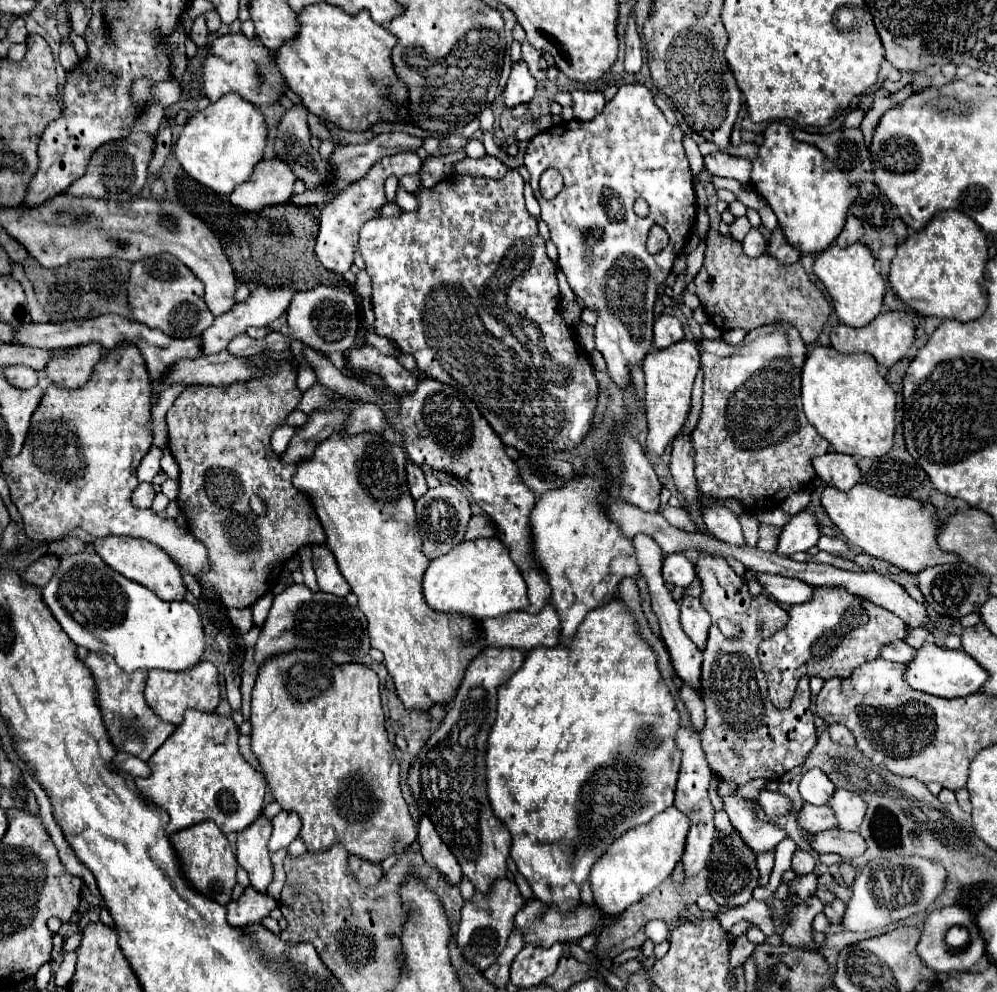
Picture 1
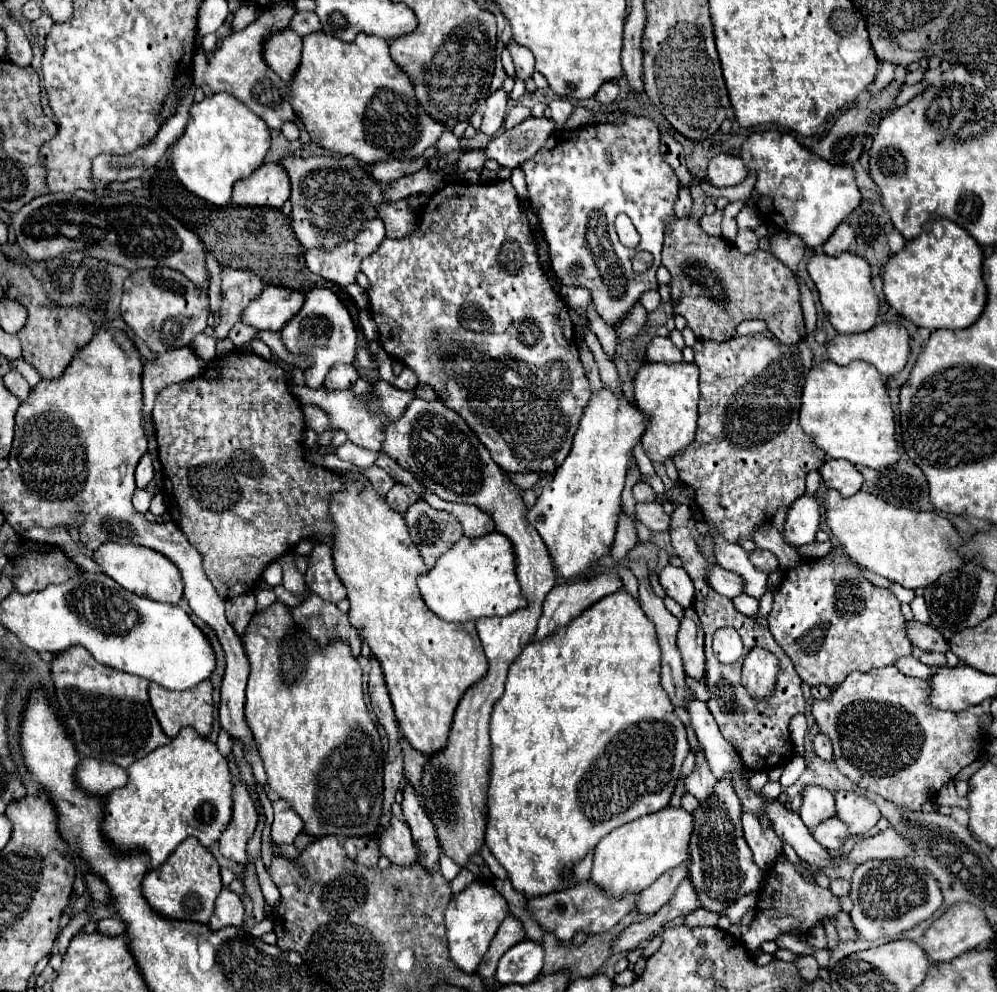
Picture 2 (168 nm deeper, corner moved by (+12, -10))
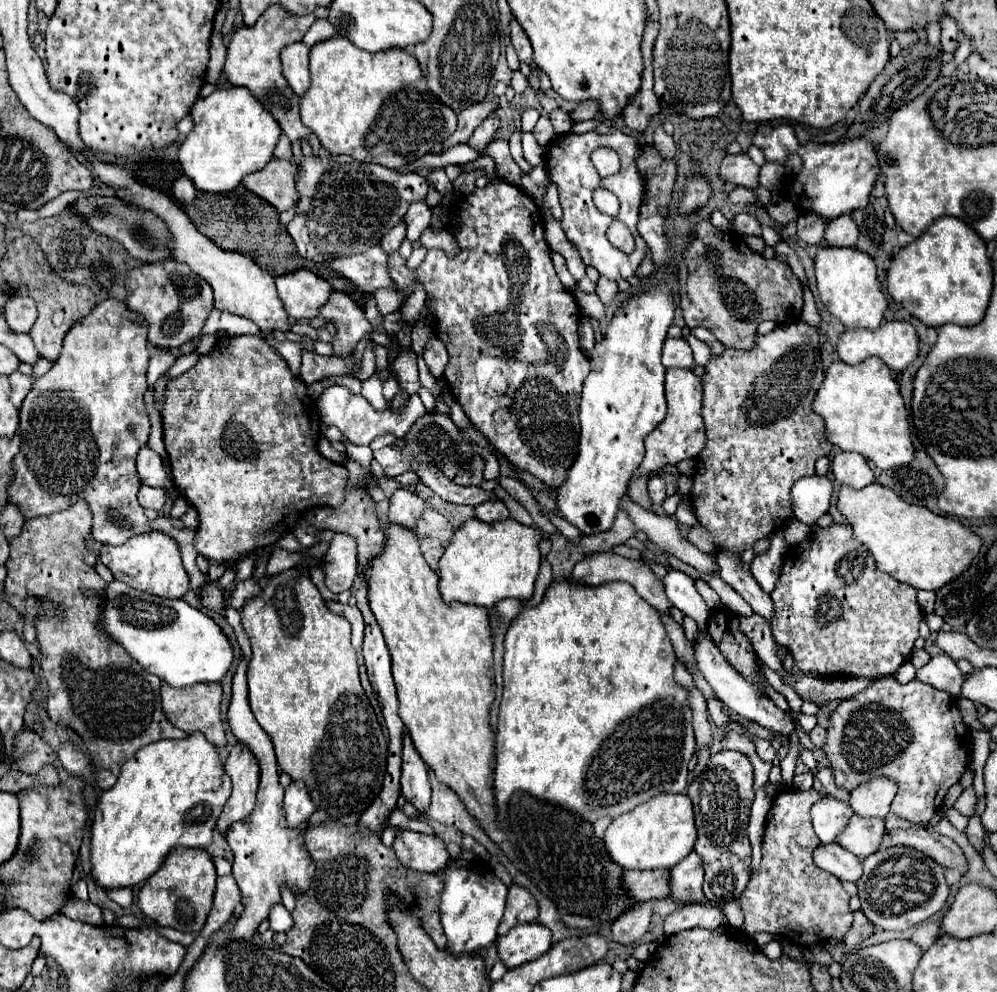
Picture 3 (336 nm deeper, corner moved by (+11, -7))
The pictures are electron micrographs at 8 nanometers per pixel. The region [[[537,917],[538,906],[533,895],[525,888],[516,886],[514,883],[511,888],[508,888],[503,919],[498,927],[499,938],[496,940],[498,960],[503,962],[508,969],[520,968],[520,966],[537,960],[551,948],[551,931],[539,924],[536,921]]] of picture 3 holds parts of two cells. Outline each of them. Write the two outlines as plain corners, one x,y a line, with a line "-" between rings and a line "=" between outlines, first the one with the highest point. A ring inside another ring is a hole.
514,883
511,888
508,888
503,919
498,927
498,937
505,936
509,930
518,925
535,922
537,917
538,906
533,895
=
537,921
521,924
496,940
498,957
508,969
520,968
551,948
551,931

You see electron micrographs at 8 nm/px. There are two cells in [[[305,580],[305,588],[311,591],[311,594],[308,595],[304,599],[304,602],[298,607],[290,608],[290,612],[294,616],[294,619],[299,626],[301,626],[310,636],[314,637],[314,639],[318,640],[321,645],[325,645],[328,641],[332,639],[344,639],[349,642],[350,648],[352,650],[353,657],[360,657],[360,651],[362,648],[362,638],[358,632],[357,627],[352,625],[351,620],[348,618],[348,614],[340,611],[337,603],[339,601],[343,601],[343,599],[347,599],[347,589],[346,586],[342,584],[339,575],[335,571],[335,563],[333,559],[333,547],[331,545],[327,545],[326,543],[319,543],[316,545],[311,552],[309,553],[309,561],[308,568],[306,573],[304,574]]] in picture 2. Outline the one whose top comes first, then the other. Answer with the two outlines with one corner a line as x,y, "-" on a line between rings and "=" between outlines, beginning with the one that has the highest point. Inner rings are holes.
319,543
311,550
304,580
305,588
321,599
334,604
347,599
346,586
335,571
333,547
330,544
=
311,593
304,599
304,602
300,606
290,608
290,612
292,612
299,626
306,630
314,639
318,640
322,646
332,639
341,638
349,642
353,657
360,657
363,640
360,637
357,627
352,625
351,620
349,620
348,614
340,611
337,604
321,599
320,596

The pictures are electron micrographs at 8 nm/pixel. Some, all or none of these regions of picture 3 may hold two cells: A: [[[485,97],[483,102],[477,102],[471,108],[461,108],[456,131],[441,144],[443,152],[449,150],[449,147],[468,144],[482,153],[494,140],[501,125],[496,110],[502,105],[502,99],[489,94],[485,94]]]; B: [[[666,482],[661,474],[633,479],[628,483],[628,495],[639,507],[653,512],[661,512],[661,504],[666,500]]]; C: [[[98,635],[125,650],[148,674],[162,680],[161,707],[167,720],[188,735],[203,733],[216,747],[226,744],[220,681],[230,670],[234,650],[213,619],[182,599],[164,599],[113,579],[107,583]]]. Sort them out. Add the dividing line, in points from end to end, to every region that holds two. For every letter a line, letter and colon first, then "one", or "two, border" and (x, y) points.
A: two, border (495, 110), (489, 113), (476, 126), (469, 137), (468, 143)
B: two, border (648, 477), (646, 483), (648, 496), (659, 507)
C: two, border (162, 682), (164, 681), (174, 687), (184, 687), (204, 681), (219, 682)

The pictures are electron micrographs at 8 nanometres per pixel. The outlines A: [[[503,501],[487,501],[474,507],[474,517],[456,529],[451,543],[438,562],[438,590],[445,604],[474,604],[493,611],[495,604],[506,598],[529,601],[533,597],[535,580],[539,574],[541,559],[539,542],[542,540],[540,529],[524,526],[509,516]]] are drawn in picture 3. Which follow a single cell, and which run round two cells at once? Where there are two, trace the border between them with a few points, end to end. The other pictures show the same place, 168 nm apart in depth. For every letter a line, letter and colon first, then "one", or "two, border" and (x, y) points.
A: two, border (474, 516), (476, 519), (487, 523), (509, 517)

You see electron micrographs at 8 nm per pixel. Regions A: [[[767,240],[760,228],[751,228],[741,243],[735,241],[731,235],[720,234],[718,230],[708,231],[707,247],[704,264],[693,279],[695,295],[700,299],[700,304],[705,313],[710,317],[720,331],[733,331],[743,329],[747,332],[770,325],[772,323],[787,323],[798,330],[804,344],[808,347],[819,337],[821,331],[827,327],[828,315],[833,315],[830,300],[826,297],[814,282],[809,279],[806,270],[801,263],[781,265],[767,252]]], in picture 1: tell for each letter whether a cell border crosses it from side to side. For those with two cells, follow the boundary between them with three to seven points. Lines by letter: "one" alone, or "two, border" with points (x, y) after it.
A: two, border (741, 243), (743, 252), (751, 258), (766, 252)

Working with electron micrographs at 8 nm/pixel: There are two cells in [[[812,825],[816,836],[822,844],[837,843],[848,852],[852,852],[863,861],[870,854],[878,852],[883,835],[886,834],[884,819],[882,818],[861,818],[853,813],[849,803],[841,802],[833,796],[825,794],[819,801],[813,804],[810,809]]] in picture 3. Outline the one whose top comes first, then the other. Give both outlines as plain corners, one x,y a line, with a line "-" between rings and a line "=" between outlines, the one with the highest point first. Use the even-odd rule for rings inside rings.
827,794
810,809
814,832
822,844
834,843
836,836
844,831
845,825
853,814
849,803
841,802
=
854,813
850,816
844,831
836,836
834,843
863,861
870,854
878,852
884,834
886,834
884,819
861,818

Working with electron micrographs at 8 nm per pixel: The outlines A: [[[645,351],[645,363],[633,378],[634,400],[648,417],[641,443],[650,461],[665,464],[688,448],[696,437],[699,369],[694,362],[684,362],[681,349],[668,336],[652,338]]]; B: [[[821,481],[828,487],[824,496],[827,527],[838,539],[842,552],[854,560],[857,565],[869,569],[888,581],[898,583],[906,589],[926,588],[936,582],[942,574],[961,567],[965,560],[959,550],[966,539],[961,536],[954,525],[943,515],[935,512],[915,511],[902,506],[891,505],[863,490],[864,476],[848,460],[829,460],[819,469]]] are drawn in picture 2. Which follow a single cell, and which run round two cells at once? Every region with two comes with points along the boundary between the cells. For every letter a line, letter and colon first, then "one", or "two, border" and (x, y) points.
A: two, border (645, 361), (664, 362), (683, 362)
B: two, border (828, 488), (837, 490), (845, 497), (861, 489)

